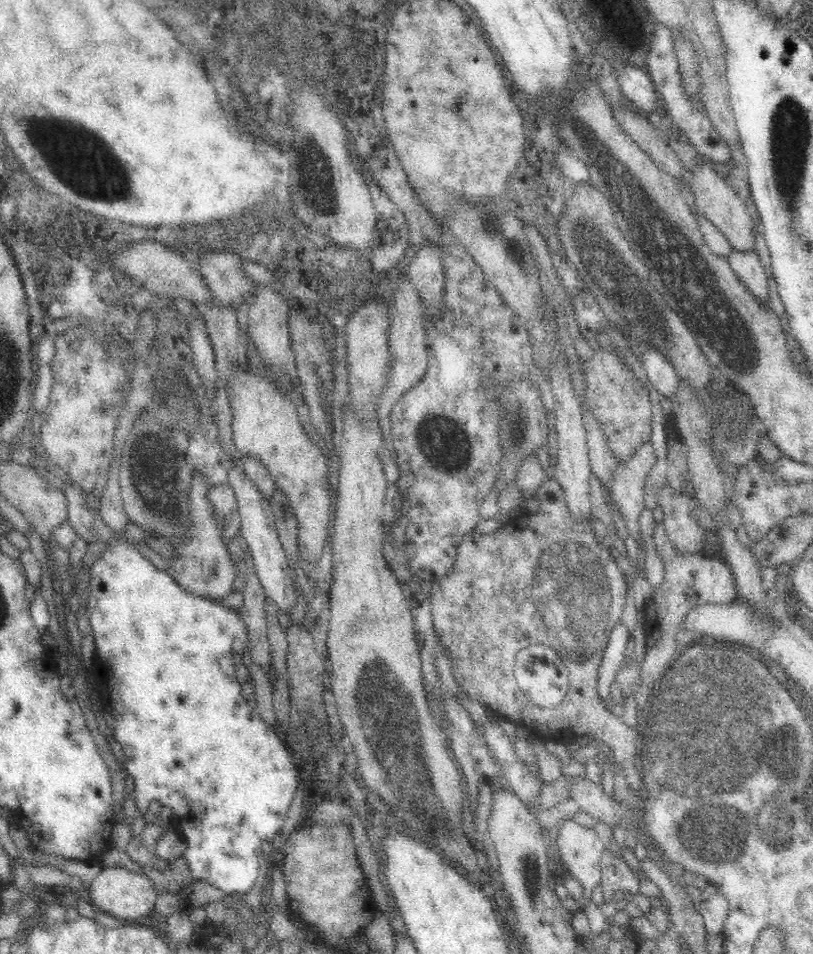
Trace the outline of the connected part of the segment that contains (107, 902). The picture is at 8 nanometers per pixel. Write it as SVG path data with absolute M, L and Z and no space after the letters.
M124 868L102 869L94 876L90 884L86 884L92 906L110 916L114 916L125 923L133 923L136 918L147 916L156 902L154 883L146 875L129 872Z

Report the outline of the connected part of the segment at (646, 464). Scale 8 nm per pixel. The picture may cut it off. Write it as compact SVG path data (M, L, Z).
M644 443L625 465L620 465L620 468L612 473L609 481L610 497L634 540L640 540L638 518L645 508L644 481L654 464L654 449L650 443Z

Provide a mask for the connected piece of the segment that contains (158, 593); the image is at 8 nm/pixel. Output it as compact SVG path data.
M111 539L106 543L102 556L96 562L88 566L89 586L88 598L85 608L90 624L90 636L93 636L98 662L106 668L102 668L102 676L108 690L108 702L116 713L116 748L126 756L125 764L130 772L130 779L134 779L135 789L132 791L138 811L144 813L149 808L152 800L161 803L161 808L168 807L173 813L172 823L186 842L186 850L183 857L190 866L190 880L205 880L228 895L248 894L256 880L260 866L256 848L260 847L262 840L272 841L276 834L280 834L284 819L290 810L292 799L296 796L300 778L303 777L297 769L297 764L286 750L284 742L277 727L265 723L257 710L242 696L242 688L236 681L235 666L237 660L242 658L244 652L249 651L249 632L243 618L231 608L226 608L220 603L212 603L208 599L194 597L188 591L182 589L176 581L164 570L159 570L153 563L146 559L136 545L126 539Z

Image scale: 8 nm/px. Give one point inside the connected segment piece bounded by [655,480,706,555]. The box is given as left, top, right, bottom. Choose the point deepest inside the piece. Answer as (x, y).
(687, 536)

